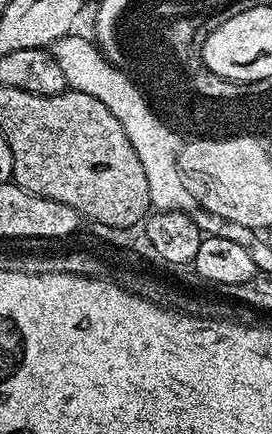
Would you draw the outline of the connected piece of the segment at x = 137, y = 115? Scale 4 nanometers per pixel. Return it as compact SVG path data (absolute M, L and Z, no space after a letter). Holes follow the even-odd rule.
M69 35L58 39L50 49L58 59L58 67L62 67L62 75L66 75L68 89L78 93L85 93L88 89L100 91L100 95L94 91L94 99L98 99L98 103L106 103L106 107L110 107L110 115L114 115L118 123L122 123L122 131L126 131L126 139L130 139L130 144L142 163L142 171L146 171L146 187L150 187L153 210L195 210L197 204L194 195L190 195L190 191L176 176L175 137L172 137L171 133L168 133L164 126L148 113L143 101L140 101L140 97L137 96L136 90L120 76L120 73L116 73L108 62L107 56L101 52L100 46L91 40L88 42L84 37L76 36ZM104 83L106 83L106 89L108 87L112 89L110 95L114 97L102 97Z

